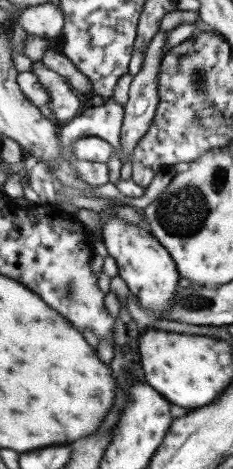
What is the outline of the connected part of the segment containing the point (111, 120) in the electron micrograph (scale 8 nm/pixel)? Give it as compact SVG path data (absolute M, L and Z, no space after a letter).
M105 100L103 105L81 108L79 115L58 128L61 154L71 159L71 142L88 136L105 139L114 149L117 159L121 160L119 132L122 123L123 107L112 100Z

